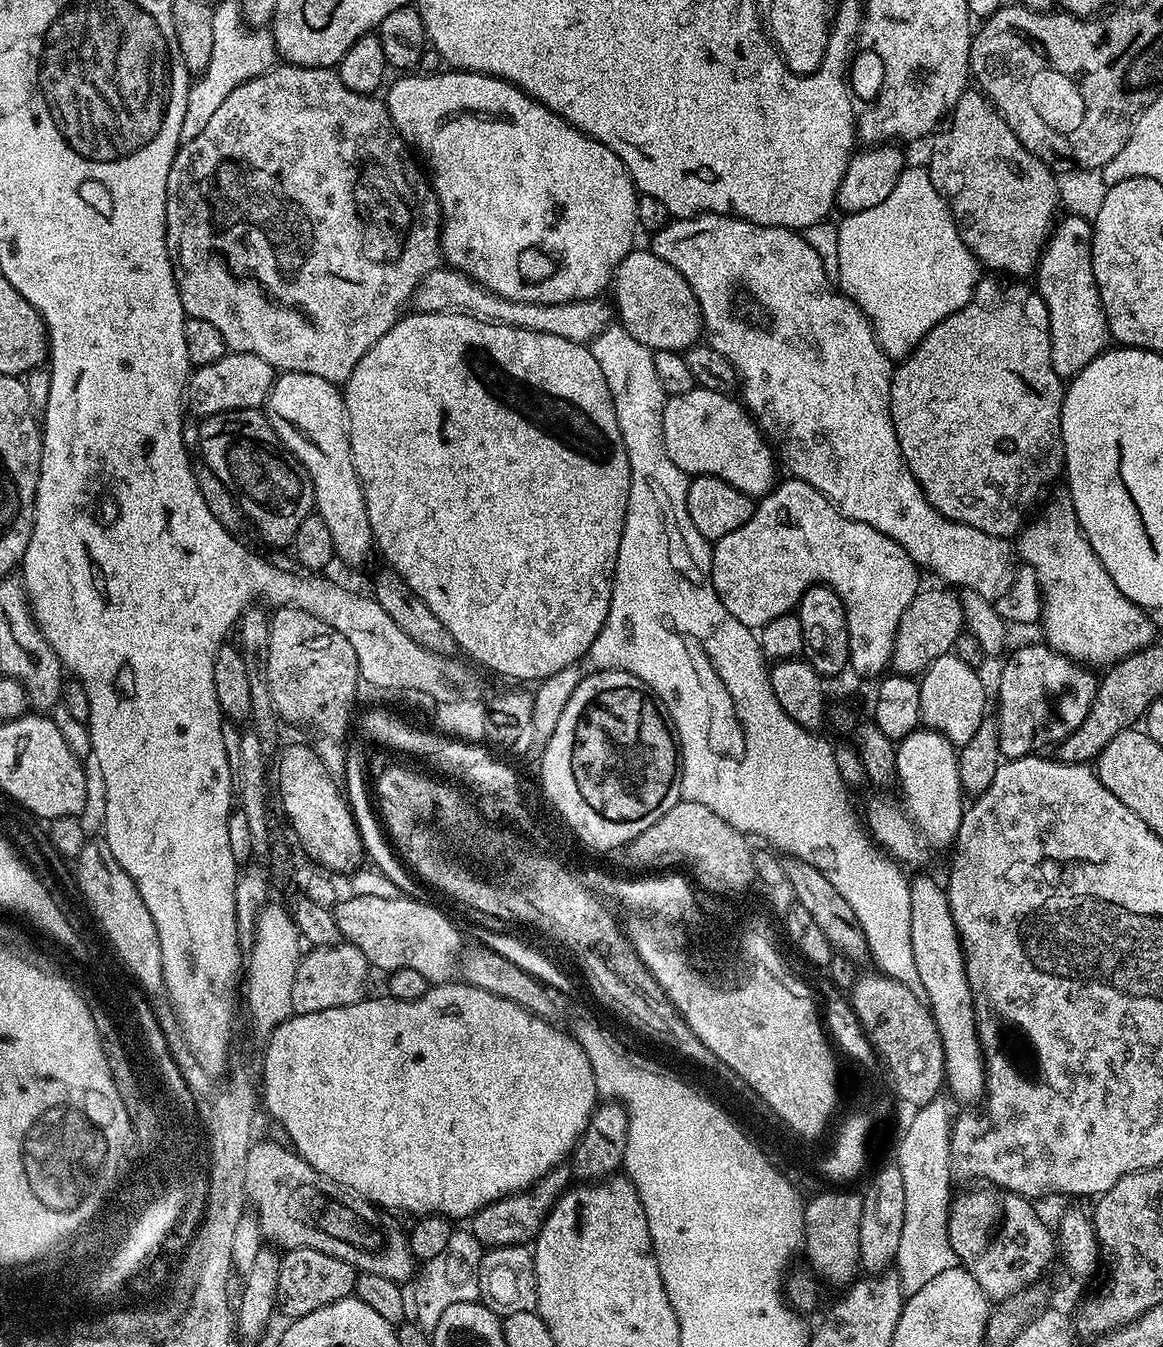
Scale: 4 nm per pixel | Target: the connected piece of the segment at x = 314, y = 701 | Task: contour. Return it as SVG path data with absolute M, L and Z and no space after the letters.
M295 606L286 608L276 608L273 611L272 625L266 628L266 651L268 657L264 665L266 666L266 682L268 683L268 693L272 699L272 704L276 707L276 715L283 721L285 725L297 724L300 728L306 728L314 732L318 727L324 728L324 731L339 731L344 728L344 722L347 718L353 718L354 710L352 707L356 704L356 687L361 687L360 671L358 670L358 658L354 654L354 646L350 646L350 642L346 642L346 638L342 638L342 634L338 634L338 630L334 630L334 626L326 626L326 622L322 622L318 618L314 618L310 614L306 614L302 610L298 610Z

